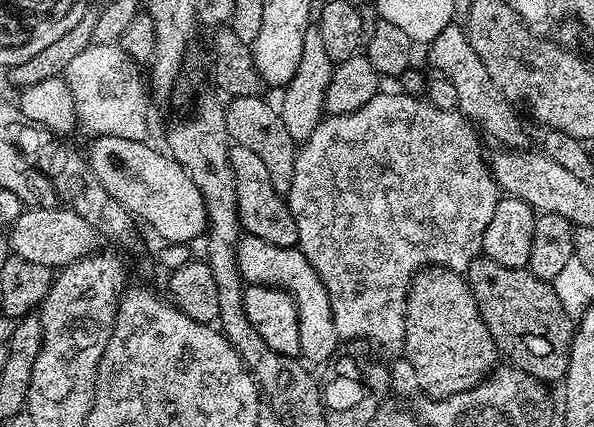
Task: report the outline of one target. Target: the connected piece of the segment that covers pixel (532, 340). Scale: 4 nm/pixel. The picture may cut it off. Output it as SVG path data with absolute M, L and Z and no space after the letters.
M480 255L466 270L465 279L471 288L473 298L479 307L479 313L487 323L491 337L495 339L496 349L508 356L508 361L514 362L524 371L538 377L544 382L562 381L567 375L571 343L575 337L573 316L566 312L561 299L554 292L551 282L537 278L527 268L510 268L501 266L501 262L493 262L488 256Z

